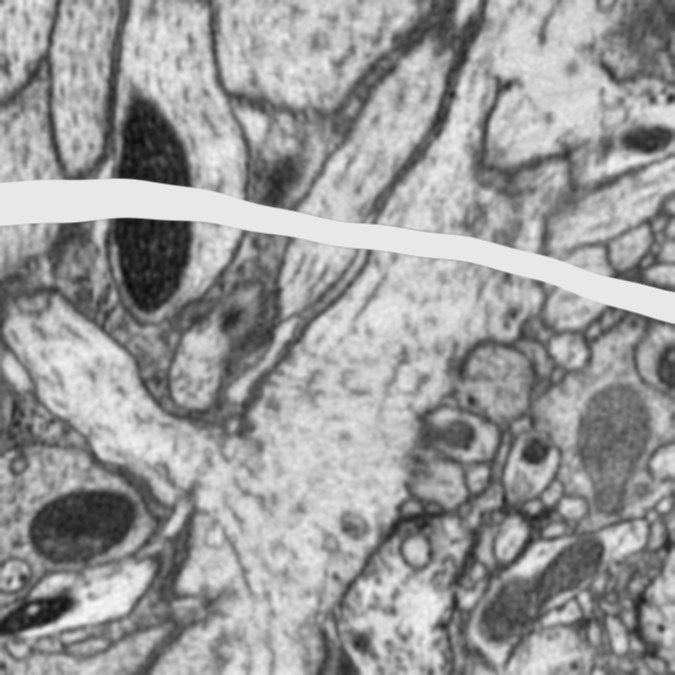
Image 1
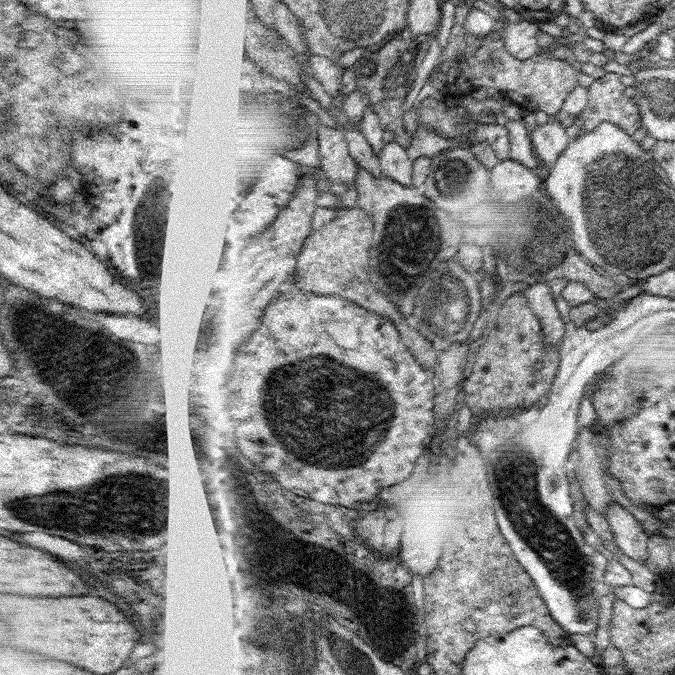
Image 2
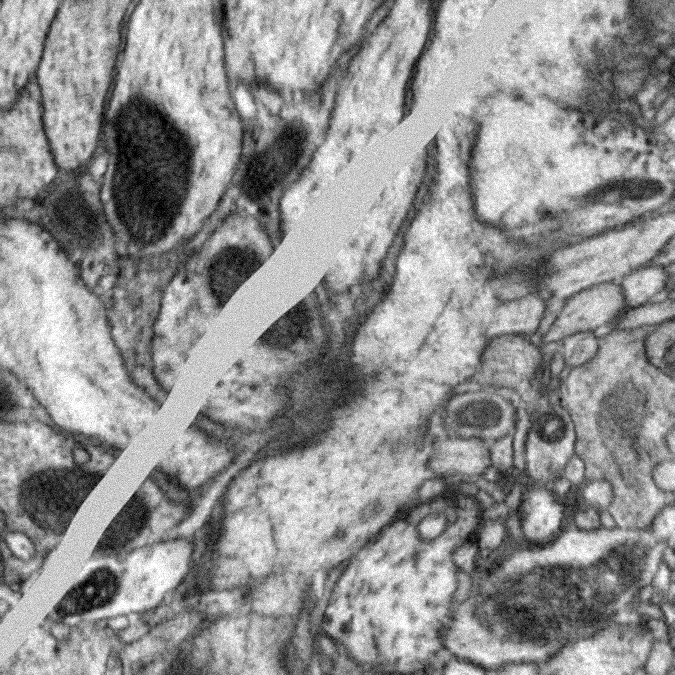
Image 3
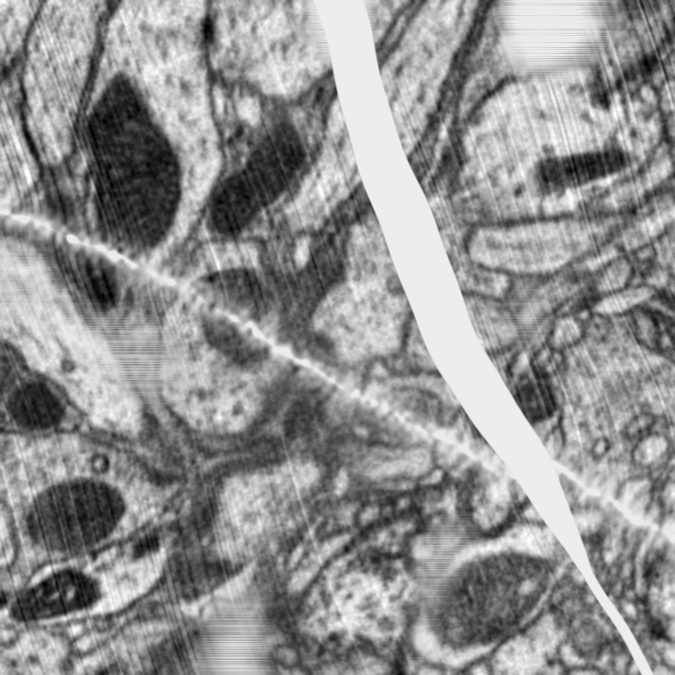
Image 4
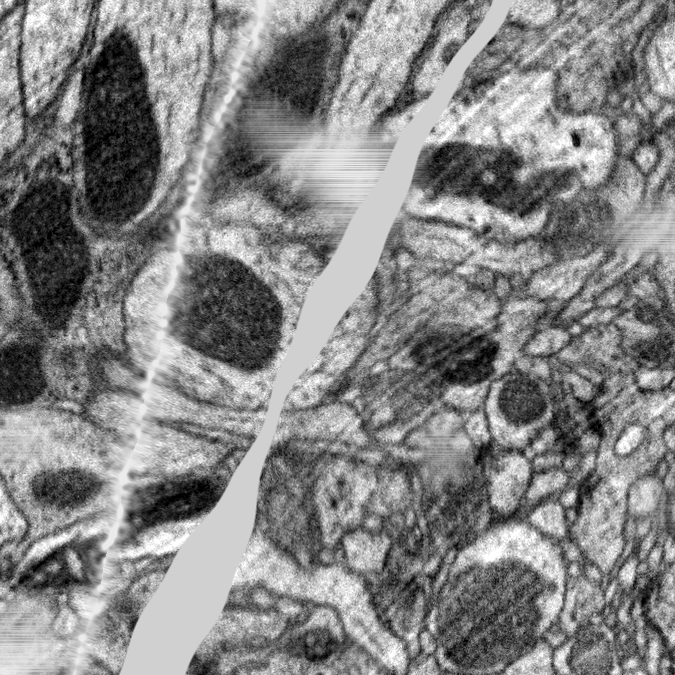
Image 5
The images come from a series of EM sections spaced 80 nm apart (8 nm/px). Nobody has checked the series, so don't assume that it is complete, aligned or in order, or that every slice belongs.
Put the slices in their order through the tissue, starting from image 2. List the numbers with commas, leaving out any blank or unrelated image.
2, 5, 4, 3, 1

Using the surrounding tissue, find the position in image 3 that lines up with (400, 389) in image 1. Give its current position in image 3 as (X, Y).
(444, 381)

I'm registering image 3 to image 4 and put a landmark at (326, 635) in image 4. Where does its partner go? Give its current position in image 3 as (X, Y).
(348, 622)

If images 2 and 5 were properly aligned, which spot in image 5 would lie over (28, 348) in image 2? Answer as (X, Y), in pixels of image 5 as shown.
(302, 33)

